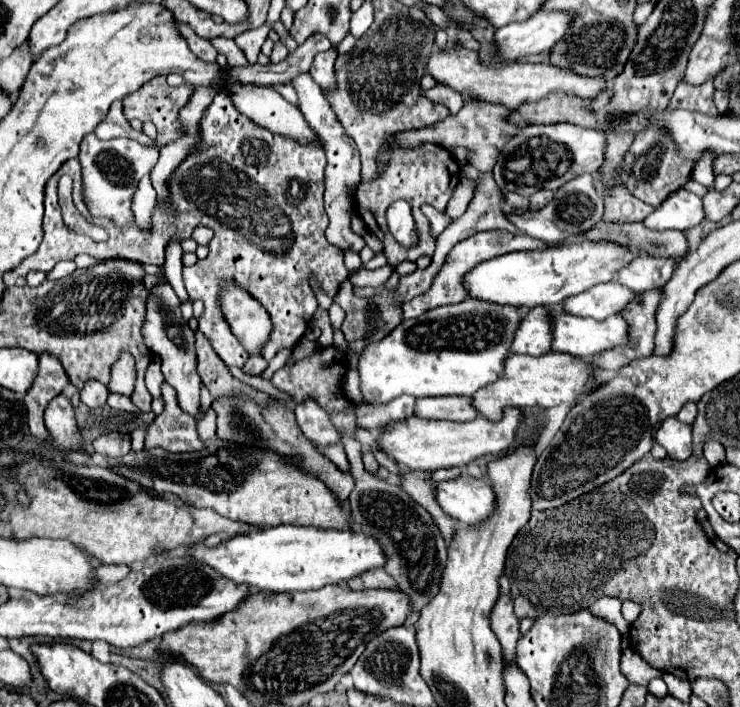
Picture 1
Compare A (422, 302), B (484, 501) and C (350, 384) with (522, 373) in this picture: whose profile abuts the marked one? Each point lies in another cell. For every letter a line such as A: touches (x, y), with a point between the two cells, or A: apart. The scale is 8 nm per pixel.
A: apart
B: apart
C: apart

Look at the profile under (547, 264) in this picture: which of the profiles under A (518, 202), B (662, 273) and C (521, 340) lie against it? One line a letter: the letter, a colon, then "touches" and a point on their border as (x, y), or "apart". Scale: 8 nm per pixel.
A: apart
B: touches (624, 265)
C: touches (536, 306)

